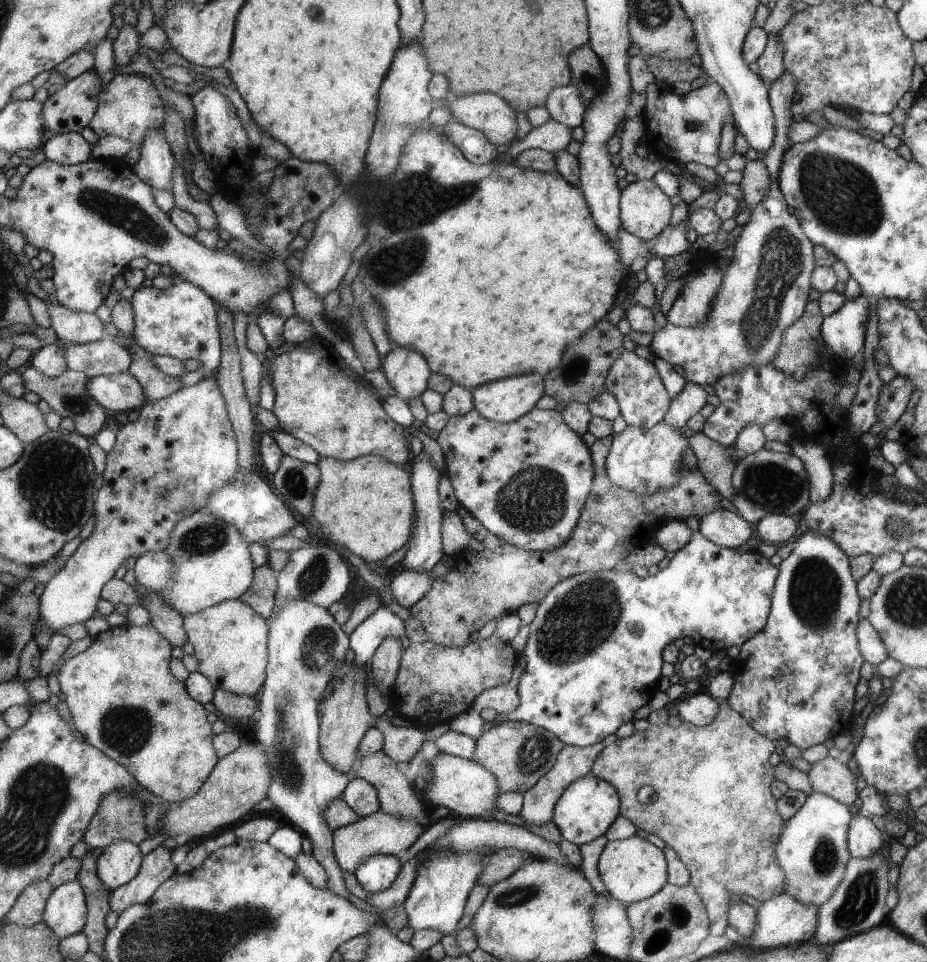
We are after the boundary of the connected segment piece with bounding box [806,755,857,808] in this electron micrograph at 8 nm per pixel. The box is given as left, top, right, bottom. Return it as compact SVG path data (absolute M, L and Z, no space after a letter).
M826 755L818 762L812 763L806 776L814 792L830 796L847 808L853 802L853 792L857 798L853 774L835 758Z

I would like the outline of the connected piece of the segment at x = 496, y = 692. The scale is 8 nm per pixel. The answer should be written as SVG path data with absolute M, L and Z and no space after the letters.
M520 653L519 670L515 670L515 678L511 678L506 684L487 689L474 702L474 710L479 713L481 710L491 709L496 714L515 710L518 706L517 682L523 670L525 670L525 657Z

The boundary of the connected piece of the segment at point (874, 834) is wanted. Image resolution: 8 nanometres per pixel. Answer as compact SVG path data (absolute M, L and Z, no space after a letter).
M864 816L851 818L846 834L847 851L850 857L871 858L881 848L881 832Z

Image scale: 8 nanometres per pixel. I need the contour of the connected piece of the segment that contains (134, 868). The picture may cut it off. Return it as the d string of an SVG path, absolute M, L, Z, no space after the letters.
M119 841L107 846L98 860L98 874L112 891L131 882L142 870L143 852L137 844Z

